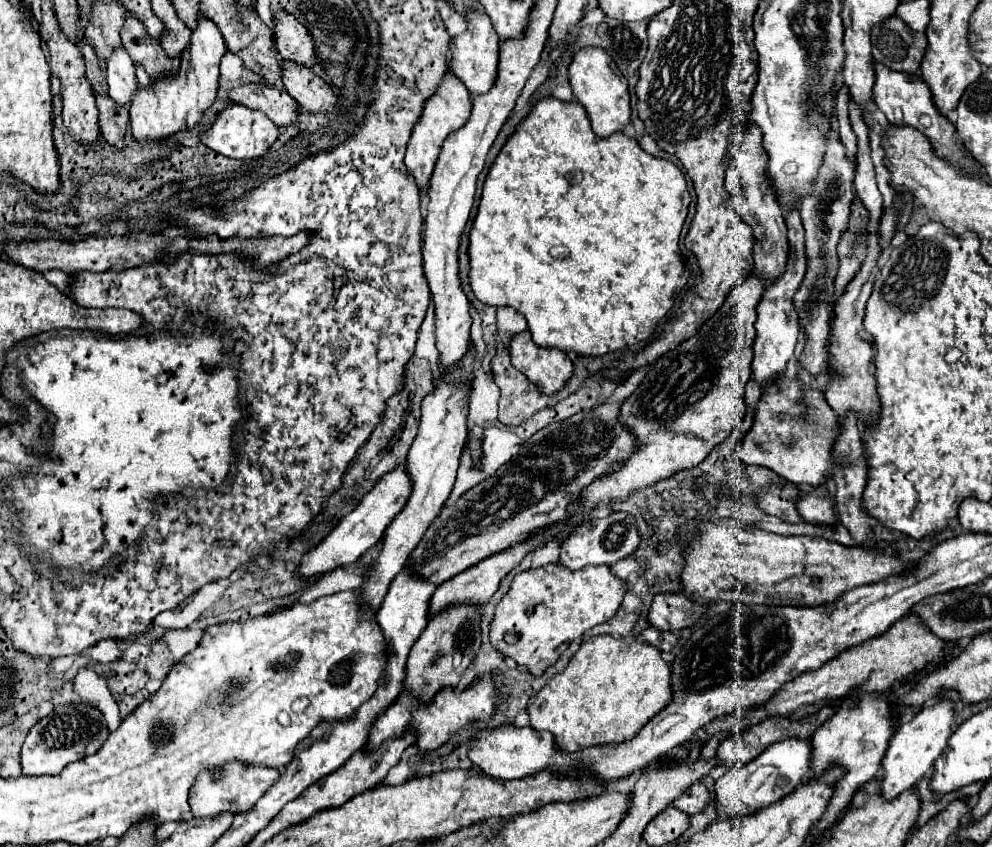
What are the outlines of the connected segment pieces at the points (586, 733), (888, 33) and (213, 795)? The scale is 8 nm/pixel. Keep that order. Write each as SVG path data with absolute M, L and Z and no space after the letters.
M600 635L584 641L566 669L546 681L528 705L528 715L530 727L552 733L560 751L574 753L592 745L622 743L636 737L670 699L670 663L662 659L656 647L644 641L626 643L624 639Z
M896 13L892 15L892 19L886 19L878 27L872 27L872 57L874 61L880 61L894 71L916 73L920 69L920 59L926 53L926 45L926 35L912 31Z
M228 763L218 773L202 771L202 775L198 775L198 783L194 783L194 787L190 789L190 811L194 817L216 817L224 811L248 811L270 789L270 785L276 783L278 777L278 769L254 767L246 763Z

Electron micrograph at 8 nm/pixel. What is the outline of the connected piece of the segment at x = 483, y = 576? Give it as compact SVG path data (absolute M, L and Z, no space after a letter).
M530 537L526 543L514 545L514 547L506 549L506 551L500 551L500 553L484 559L482 563L478 563L478 565L462 571L454 579L448 579L446 583L438 585L436 591L434 591L434 595L430 597L430 613L428 615L434 617L434 615L438 615L438 611L442 611L442 607L452 607L454 603L478 603L478 607L486 605L488 599L498 591L498 585L504 579L504 575L508 575L524 559L524 555L528 551L532 551L532 549L534 549L534 537Z

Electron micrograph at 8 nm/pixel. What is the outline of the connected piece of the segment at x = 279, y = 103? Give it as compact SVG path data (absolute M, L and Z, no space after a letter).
M264 81L234 87L228 91L228 97L238 105L262 111L276 125L290 125L298 115L294 109L296 101L286 91L280 93L278 87L268 87Z

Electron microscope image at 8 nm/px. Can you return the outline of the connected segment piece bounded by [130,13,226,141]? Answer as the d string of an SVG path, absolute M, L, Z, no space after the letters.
M198 15L196 29L192 31L190 45L180 55L180 69L170 77L158 77L150 85L138 85L136 97L130 103L132 135L138 141L152 141L154 137L168 137L186 127L194 127L204 111L214 103L218 89L218 65L226 53L226 43L216 23Z

